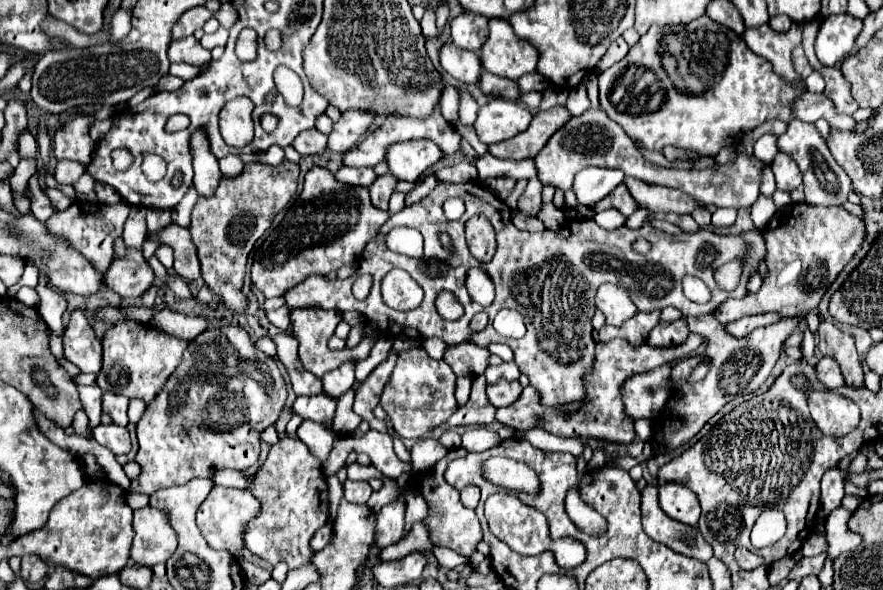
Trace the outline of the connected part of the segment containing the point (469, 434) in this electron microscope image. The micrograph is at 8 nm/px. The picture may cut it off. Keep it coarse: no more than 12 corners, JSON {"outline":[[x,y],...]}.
{"outline":[[477,427],[463,433],[467,451],[487,451],[501,443],[495,431]]}

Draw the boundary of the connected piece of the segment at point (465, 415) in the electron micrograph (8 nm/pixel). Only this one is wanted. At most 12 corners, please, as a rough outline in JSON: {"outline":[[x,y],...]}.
{"outline":[[483,374],[474,377],[467,405],[447,421],[491,425],[497,409],[487,401]]}

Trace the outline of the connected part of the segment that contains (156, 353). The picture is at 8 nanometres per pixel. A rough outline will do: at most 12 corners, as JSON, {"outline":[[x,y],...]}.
{"outline":[[145,323],[105,331],[97,385],[151,403],[189,341]]}

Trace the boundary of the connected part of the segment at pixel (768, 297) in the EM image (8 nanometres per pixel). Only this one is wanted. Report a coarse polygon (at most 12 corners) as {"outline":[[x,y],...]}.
{"outline":[[791,203],[763,229],[767,277],[713,315],[803,317],[865,241],[843,207]]}

